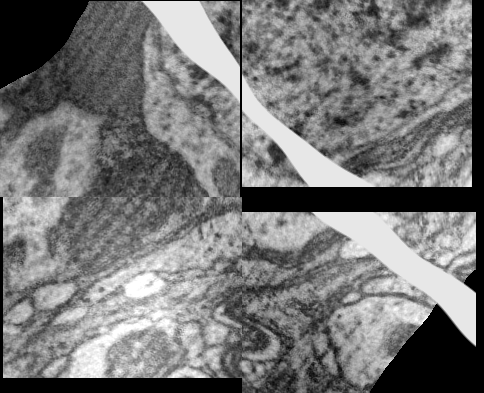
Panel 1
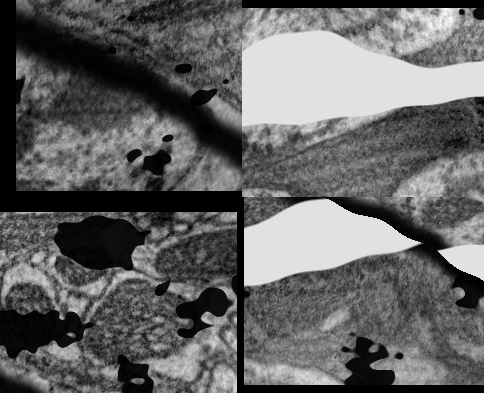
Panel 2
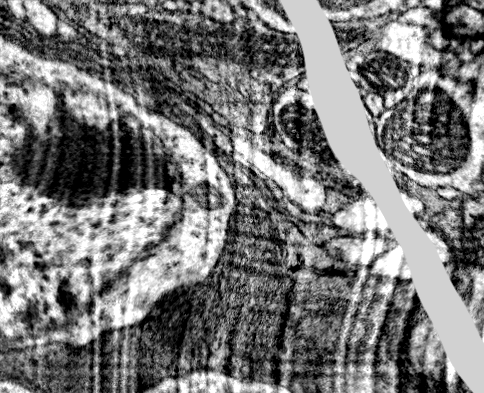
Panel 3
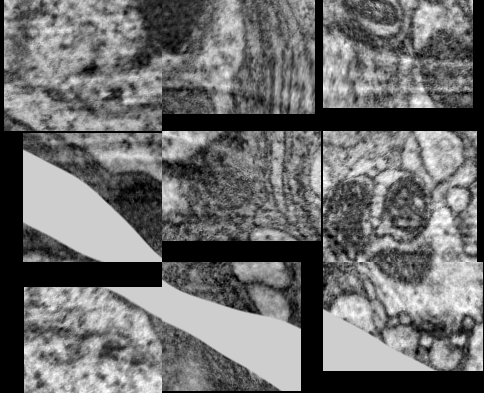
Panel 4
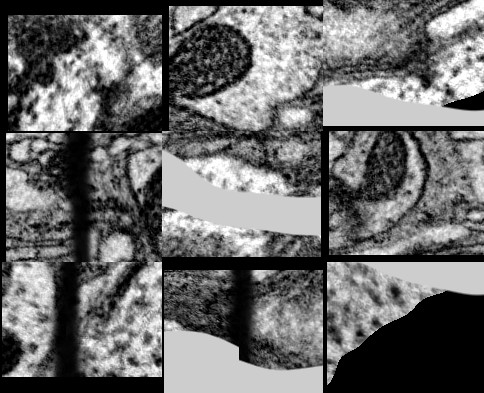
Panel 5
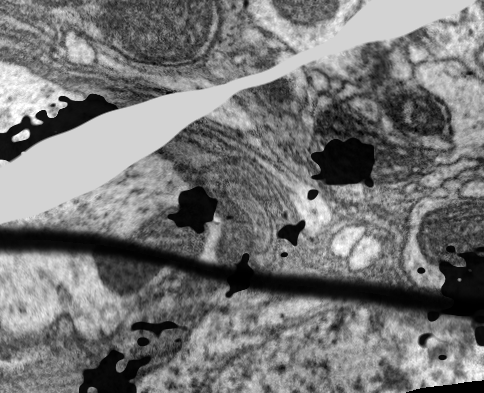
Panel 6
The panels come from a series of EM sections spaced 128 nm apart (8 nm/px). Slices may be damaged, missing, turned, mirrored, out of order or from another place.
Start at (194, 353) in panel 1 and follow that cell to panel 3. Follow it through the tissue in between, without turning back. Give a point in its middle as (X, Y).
(375, 103)

